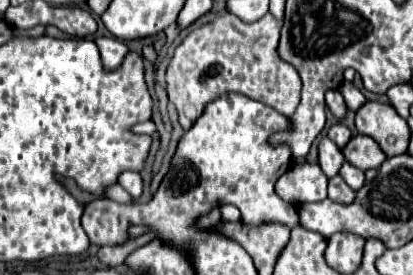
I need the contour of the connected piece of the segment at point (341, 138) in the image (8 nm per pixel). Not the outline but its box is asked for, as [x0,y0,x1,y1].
[329,123,351,149]

